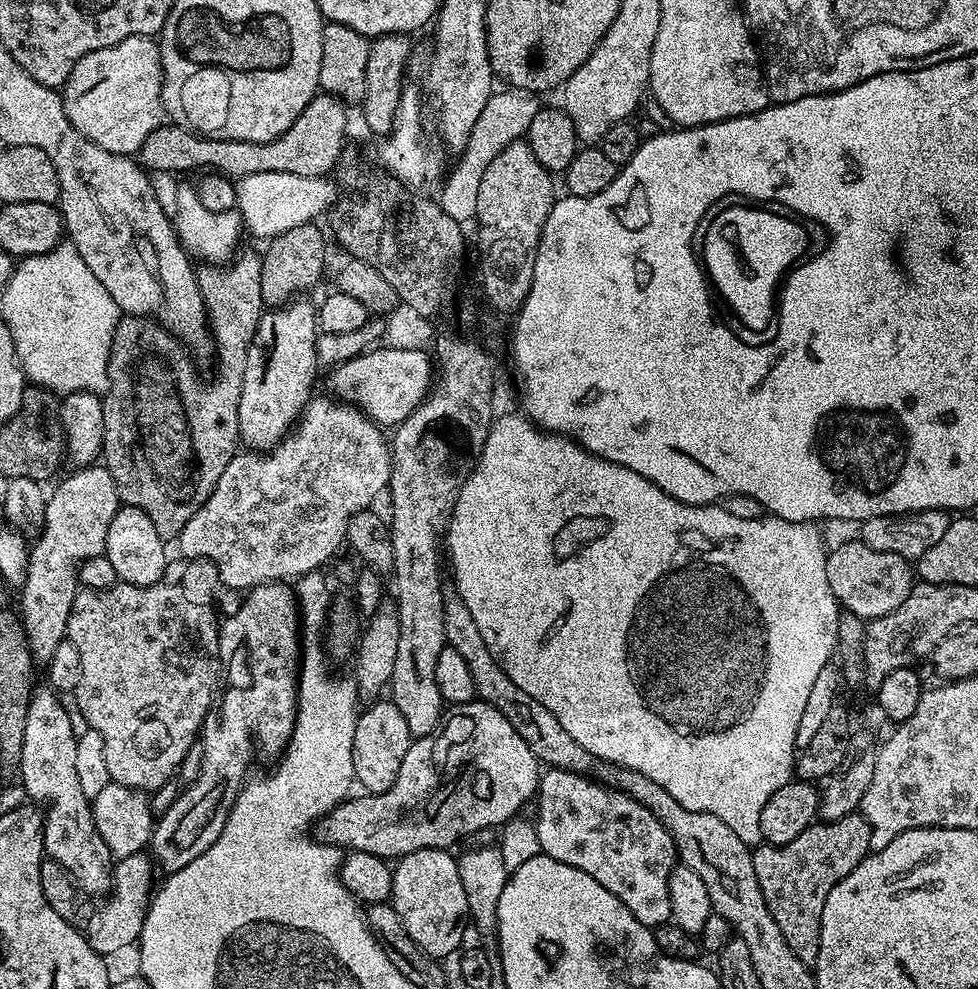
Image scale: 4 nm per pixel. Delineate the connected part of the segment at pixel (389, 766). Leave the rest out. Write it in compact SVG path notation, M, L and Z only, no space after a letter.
M380 698L368 709L361 711L354 726L354 758L355 783L360 784L365 793L380 793L390 790L398 778L398 769L402 765L402 758L412 745L414 739L410 726L406 726L406 718L402 718L402 710L394 706L391 699Z

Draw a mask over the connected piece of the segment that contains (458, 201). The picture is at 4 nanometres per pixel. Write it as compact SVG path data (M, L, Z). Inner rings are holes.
M514 90L495 91L487 100L485 109L478 114L474 127L467 139L463 152L459 153L458 165L447 173L438 203L444 212L461 224L471 221L476 214L478 204L479 183L486 174L486 167L510 144L527 135L530 122L541 107L537 97L527 96Z

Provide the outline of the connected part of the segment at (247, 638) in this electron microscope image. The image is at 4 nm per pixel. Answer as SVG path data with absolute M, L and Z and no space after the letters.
M273 582L271 584L258 584L244 596L244 605L238 610L238 614L227 617L220 624L220 667L222 669L223 685L222 691L219 693L218 699L213 703L212 709L206 714L202 735L199 737L198 743L202 746L202 770L198 770L198 778L193 784L187 785L183 790L184 793L165 810L159 813L158 819L152 825L152 839L150 841L150 855L157 865L160 864L165 868L165 873L171 874L182 870L182 866L186 866L190 862L194 862L194 858L198 858L198 854L202 854L206 850L210 850L210 846L214 846L214 842L218 842L218 834L222 834L222 830L226 826L226 818L230 814L230 810L234 806L236 796L246 783L246 777L249 775L248 763L252 760L252 755L256 752L256 740L264 748L283 749L287 745L288 740L292 737L292 726L296 723L296 693L298 691L298 665L302 660L302 621L300 619L300 610L295 591L287 583Z

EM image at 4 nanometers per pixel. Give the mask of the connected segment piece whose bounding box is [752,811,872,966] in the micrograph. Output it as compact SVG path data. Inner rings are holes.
M859 811L846 814L837 820L814 822L794 842L785 844L761 843L752 853L754 862L754 874L758 874L758 886L762 890L762 898L766 898L766 906L770 914L774 914L774 922L778 922L778 930L782 930L782 938L786 938L790 950L802 958L806 965L815 965L818 958L818 946L820 945L820 927L822 926L822 906L826 906L826 894L850 870L854 870L872 852L870 846L870 822L861 816Z

